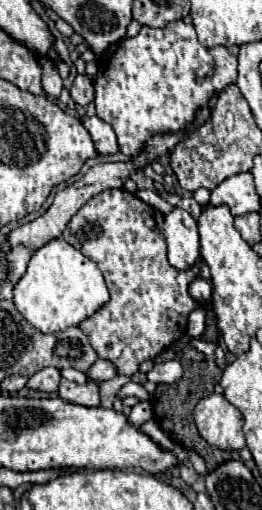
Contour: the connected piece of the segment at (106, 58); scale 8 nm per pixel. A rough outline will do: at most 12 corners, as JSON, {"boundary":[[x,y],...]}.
{"boundary":[[193,24],[97,58],[95,108],[133,158],[185,130],[238,61]]}

